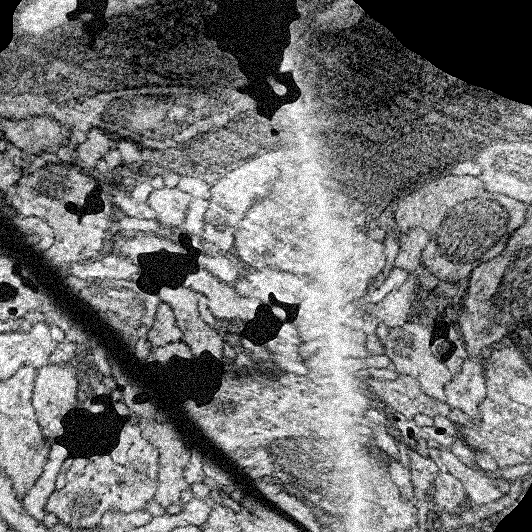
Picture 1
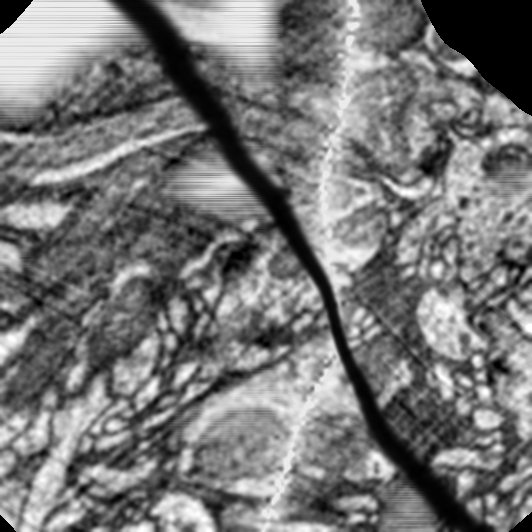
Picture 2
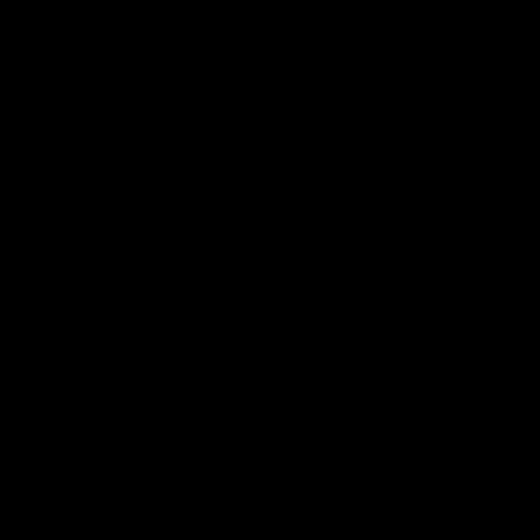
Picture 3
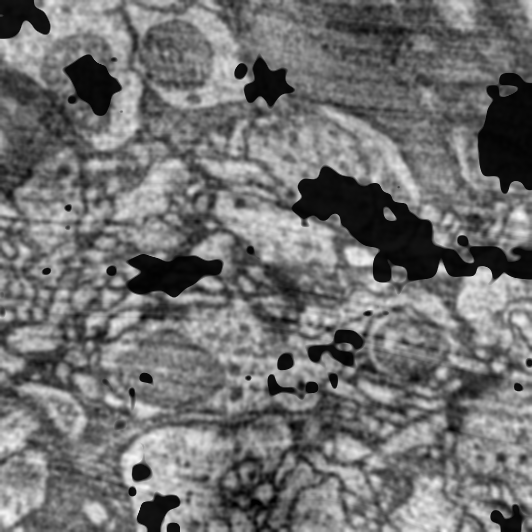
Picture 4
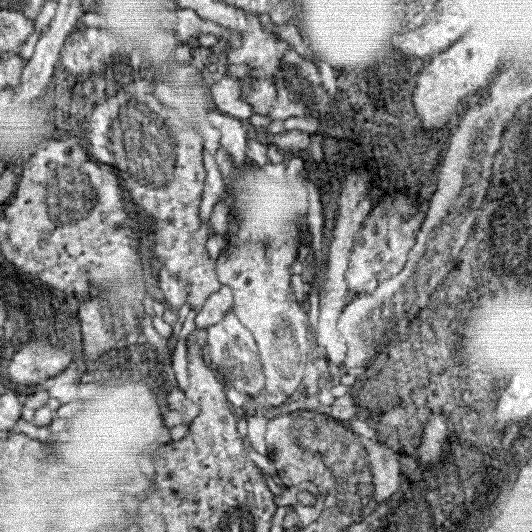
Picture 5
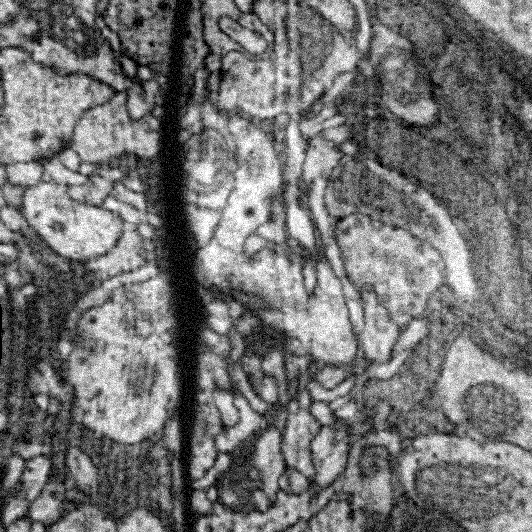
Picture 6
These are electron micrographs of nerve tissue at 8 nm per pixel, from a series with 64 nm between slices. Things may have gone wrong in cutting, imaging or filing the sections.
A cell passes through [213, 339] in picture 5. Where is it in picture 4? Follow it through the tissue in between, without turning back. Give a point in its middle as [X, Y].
[398, 348]

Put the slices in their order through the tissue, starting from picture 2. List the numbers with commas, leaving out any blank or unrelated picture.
2, 5, 6, 4, 1

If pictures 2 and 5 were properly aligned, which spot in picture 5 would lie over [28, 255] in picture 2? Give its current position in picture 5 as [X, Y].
[411, 53]

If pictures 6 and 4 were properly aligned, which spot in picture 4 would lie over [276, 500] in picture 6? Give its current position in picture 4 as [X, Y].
[90, 266]

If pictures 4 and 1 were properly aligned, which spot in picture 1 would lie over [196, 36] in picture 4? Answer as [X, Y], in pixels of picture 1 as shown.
[471, 204]

